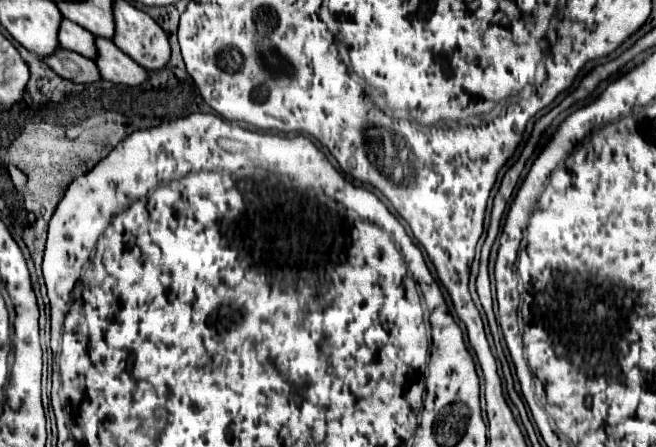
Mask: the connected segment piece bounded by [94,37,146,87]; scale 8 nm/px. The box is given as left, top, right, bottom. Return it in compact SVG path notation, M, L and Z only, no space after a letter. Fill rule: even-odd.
M94 37L96 57L94 63L102 79L124 85L140 85L146 79L146 69L136 65L126 53L122 53L110 39Z

